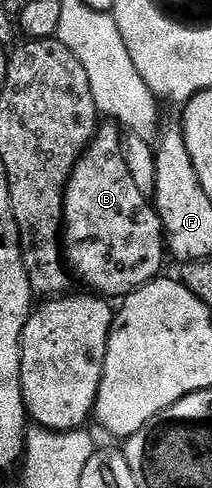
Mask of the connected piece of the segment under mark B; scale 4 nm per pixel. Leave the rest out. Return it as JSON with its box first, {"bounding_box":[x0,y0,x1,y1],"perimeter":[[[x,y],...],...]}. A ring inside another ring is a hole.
{"bounding_box":[61,122,168,297],"perimeter":[[[103,122],[94,134],[93,141],[86,146],[85,153],[78,159],[78,164],[72,169],[64,193],[61,237],[64,262],[77,278],[79,275],[90,286],[87,288],[91,292],[102,297],[125,297],[148,285],[163,274],[162,258],[165,260],[168,255],[158,212],[153,202],[146,199],[144,193],[136,189],[136,185],[132,185],[132,177],[124,165],[123,142],[123,132],[113,122]]]}

